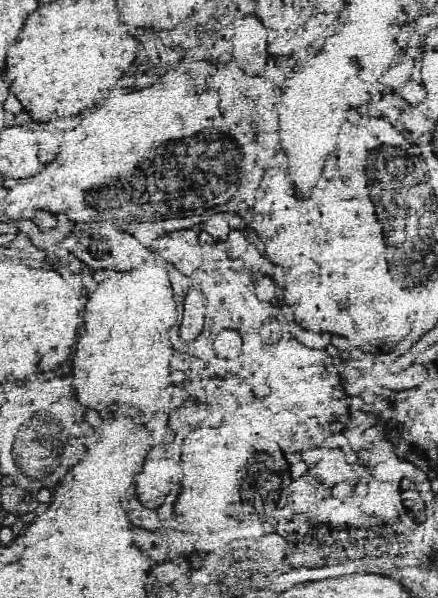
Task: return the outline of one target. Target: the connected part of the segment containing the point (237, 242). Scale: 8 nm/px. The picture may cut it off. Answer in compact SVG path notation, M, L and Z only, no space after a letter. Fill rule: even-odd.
M236 230L236 232L230 232L228 240L226 240L226 248L228 248L228 258L230 260L238 260L244 250L246 250L246 240L242 238L242 234Z

